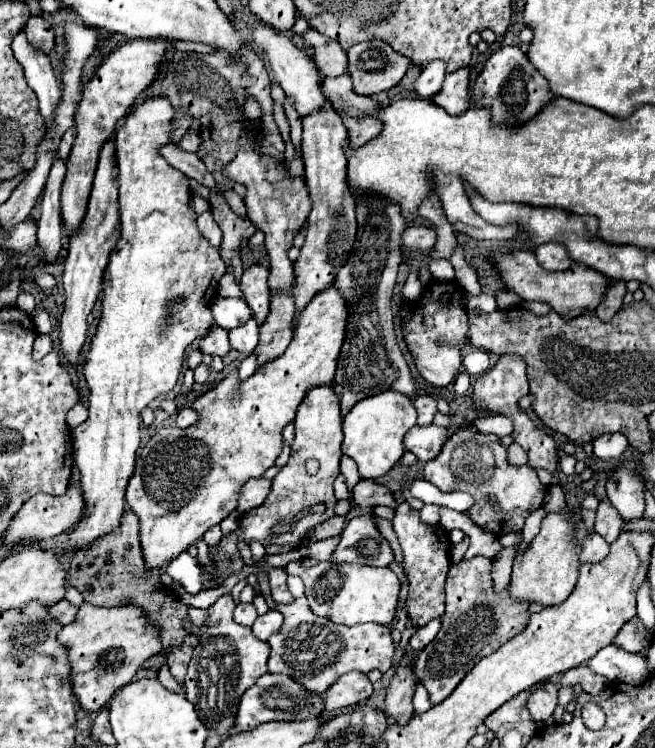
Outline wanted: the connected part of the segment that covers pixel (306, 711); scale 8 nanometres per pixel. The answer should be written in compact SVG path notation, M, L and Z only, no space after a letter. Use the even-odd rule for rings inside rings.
M266 672L264 676L258 678L258 682L252 688L248 688L244 692L240 708L238 708L234 732L246 732L246 730L252 730L252 728L256 728L260 724L266 724L266 722L306 720L310 716L320 716L322 712L324 712L324 708L322 708L322 694L306 692L290 676L278 676L278 674Z

